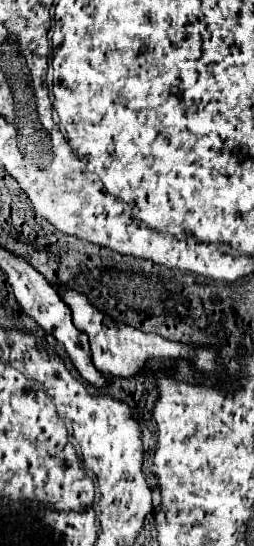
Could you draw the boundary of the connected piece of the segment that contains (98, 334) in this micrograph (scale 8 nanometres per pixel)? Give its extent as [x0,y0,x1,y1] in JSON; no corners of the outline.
[55,283,219,377]

